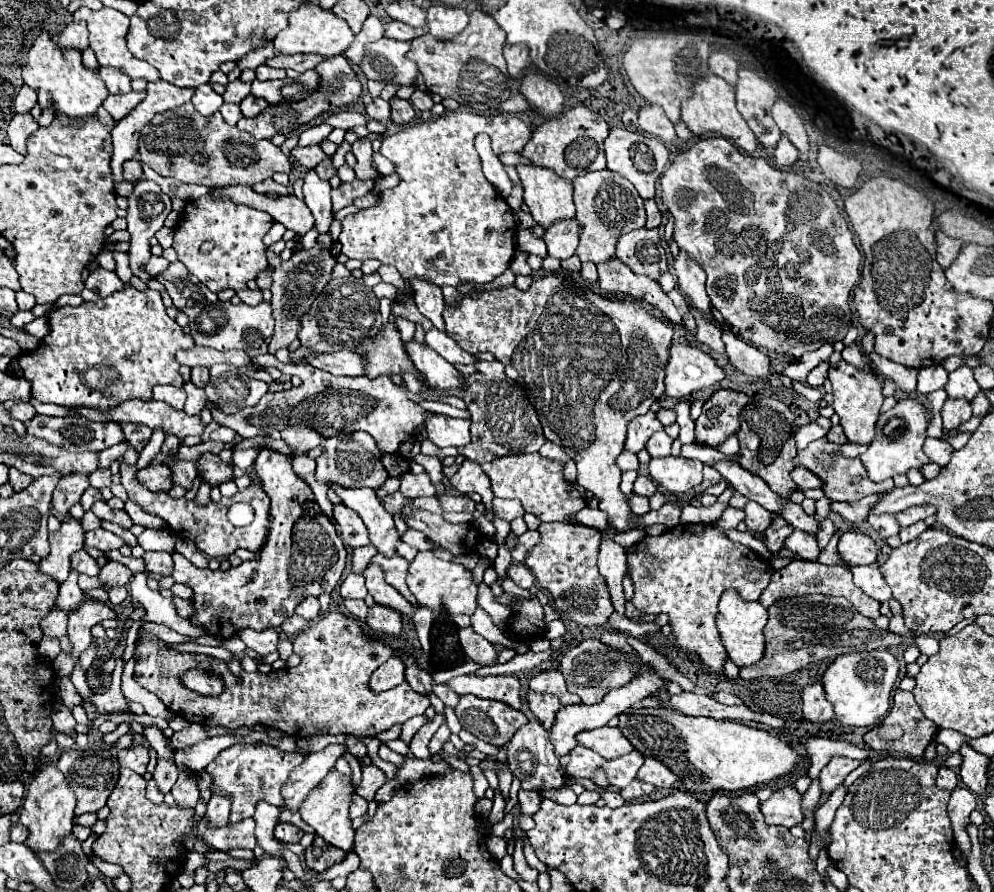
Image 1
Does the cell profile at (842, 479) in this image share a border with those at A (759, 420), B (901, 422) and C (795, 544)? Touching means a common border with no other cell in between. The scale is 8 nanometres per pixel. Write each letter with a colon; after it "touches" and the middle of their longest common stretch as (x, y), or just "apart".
A: touches (794, 458)
B: touches (867, 473)
C: apart

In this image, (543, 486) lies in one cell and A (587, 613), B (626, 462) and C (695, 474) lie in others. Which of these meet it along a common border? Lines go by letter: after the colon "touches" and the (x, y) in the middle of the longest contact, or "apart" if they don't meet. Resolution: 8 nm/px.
A: touches (554, 521)
B: apart
C: apart

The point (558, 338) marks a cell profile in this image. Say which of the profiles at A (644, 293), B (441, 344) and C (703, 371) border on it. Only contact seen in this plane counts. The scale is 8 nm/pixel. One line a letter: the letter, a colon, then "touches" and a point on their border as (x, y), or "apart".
A: touches (607, 295)
B: touches (458, 344)
C: touches (663, 370)

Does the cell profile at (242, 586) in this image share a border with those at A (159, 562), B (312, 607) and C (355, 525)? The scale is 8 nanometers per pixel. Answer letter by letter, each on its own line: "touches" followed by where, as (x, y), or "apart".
A: touches (173, 563)
B: touches (299, 603)
C: touches (338, 532)

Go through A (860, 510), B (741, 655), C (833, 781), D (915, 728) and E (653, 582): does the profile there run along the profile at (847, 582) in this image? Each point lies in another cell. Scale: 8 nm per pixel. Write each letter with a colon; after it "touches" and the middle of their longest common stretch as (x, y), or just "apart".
A: apart
B: touches (762, 604)
C: apart
D: apart
E: touches (767, 585)

